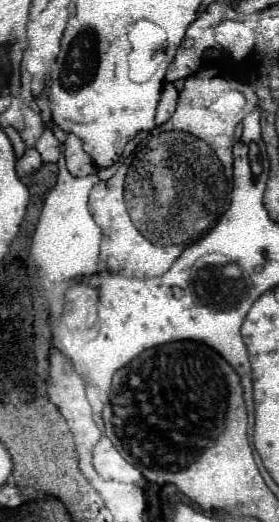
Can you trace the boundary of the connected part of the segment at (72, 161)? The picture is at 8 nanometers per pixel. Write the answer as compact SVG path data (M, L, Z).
M67 134L63 154L67 160L67 168L73 176L89 176L95 172L91 156L83 150L83 142L75 134Z

